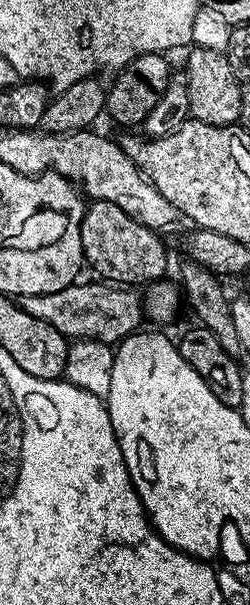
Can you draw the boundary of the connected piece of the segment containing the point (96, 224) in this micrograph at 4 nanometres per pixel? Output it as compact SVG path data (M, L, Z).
M96 200L86 204L86 212L80 224L80 246L82 259L99 272L101 279L118 286L138 286L161 280L166 273L166 248L157 231L124 214L120 206L107 200Z

